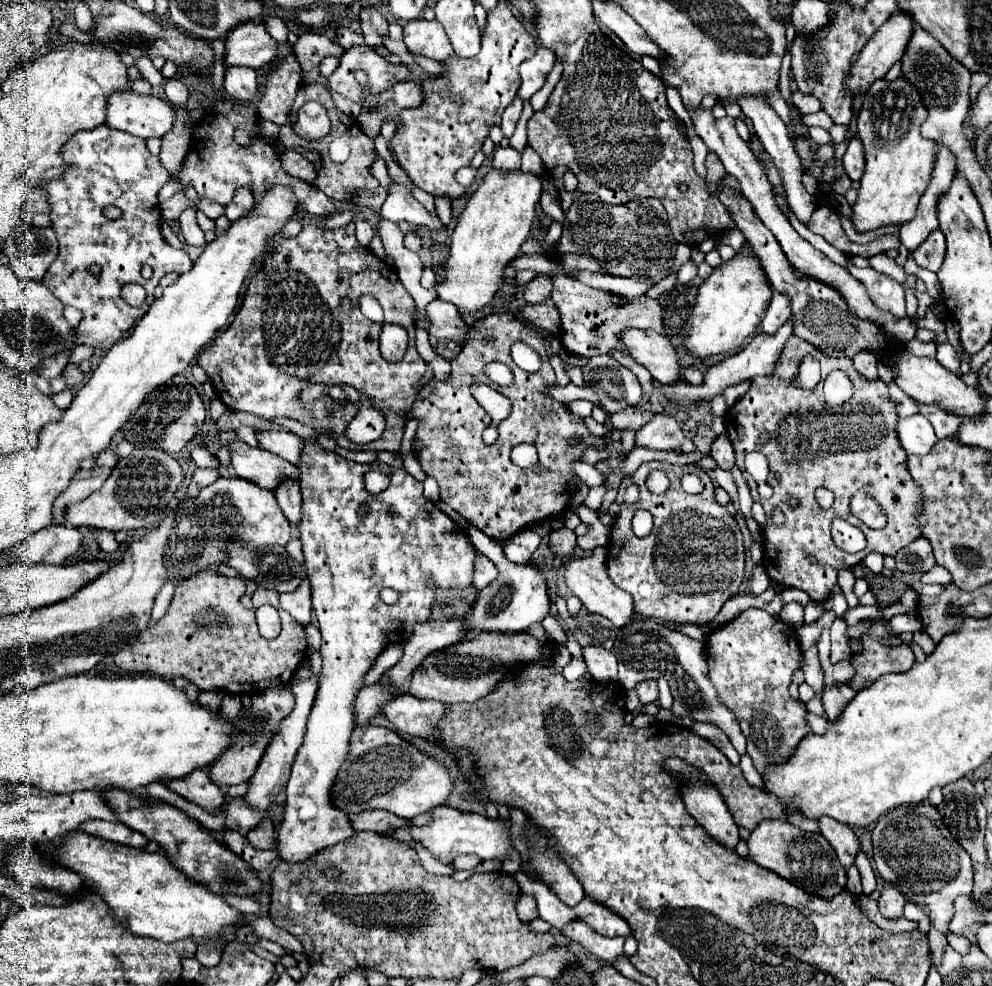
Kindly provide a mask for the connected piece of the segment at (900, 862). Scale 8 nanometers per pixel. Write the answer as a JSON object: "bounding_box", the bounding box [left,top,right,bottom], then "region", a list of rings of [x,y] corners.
{"bounding_box":[872,802,974,966],"region":[[[928,802],[898,806],[880,816],[872,830],[872,842],[878,876],[886,884],[896,884],[896,888],[912,904],[924,906],[930,922],[934,922],[930,928],[930,960],[934,966],[940,966],[948,922],[954,914],[954,898],[970,894],[974,886],[970,856],[958,844],[958,840],[954,840],[936,806]]]}

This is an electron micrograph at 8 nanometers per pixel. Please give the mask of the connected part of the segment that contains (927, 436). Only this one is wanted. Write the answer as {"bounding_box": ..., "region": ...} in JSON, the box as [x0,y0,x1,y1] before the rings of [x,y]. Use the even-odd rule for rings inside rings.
{"bounding_box":[898,414,938,454],"region":[[[916,414],[910,418],[900,418],[898,436],[900,436],[902,448],[908,454],[926,454],[938,442],[932,424],[922,414]]]}

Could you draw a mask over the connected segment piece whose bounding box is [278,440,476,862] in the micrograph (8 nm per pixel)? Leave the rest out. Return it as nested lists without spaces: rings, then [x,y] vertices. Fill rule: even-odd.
[[[304,440],[298,470],[302,490],[302,518],[298,522],[298,534],[304,548],[308,580],[312,586],[312,608],[316,612],[318,628],[322,632],[320,652],[324,658],[324,666],[316,704],[308,718],[304,744],[296,754],[292,774],[286,786],[286,812],[278,828],[278,854],[286,862],[308,860],[310,856],[314,856],[314,852],[344,842],[354,834],[348,816],[332,806],[330,786],[334,782],[334,774],[338,774],[338,768],[348,754],[348,740],[354,728],[354,698],[362,688],[362,678],[374,664],[376,656],[388,644],[400,644],[402,640],[410,638],[414,624],[422,624],[428,620],[436,588],[466,588],[472,584],[476,558],[476,550],[466,538],[466,534],[458,532],[458,526],[444,512],[440,512],[436,504],[426,500],[423,484],[417,482],[404,468],[392,468],[378,460],[358,464],[342,458],[336,452],[324,450],[316,442]],[[376,468],[382,472],[390,472],[390,486],[380,494],[370,494],[364,488],[364,474]],[[362,504],[368,506],[364,514],[360,512]],[[388,508],[392,508],[394,514],[388,514]],[[428,582],[432,582],[434,588],[428,588]],[[382,588],[396,590],[400,594],[398,602],[386,606],[380,600]]]

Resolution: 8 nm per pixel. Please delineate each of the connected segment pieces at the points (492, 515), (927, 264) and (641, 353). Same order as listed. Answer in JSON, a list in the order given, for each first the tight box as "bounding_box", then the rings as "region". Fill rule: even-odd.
[{"bounding_box":[410,312,606,540],"region":[[[496,312],[482,316],[472,324],[464,348],[452,360],[448,380],[430,380],[420,390],[418,404],[410,410],[412,418],[420,420],[414,436],[414,454],[426,476],[440,484],[440,500],[494,540],[506,540],[518,530],[536,526],[548,518],[562,518],[572,502],[570,484],[576,476],[572,464],[582,458],[586,448],[598,446],[598,450],[602,450],[606,446],[602,436],[592,436],[588,432],[584,418],[574,416],[562,402],[556,402],[546,394],[550,386],[556,386],[556,374],[548,364],[544,334],[512,312]],[[518,340],[528,342],[540,354],[542,366],[538,372],[524,372],[514,364],[510,346]],[[490,362],[506,364],[514,374],[514,382],[510,386],[498,386],[489,380],[485,368]],[[474,382],[486,382],[490,388],[512,400],[512,412],[496,426],[498,440],[492,446],[482,442],[482,432],[492,420],[484,408],[476,408],[476,400],[470,394]],[[570,436],[580,436],[580,444],[570,446]],[[522,442],[528,442],[538,450],[538,464],[532,468],[520,468],[510,460],[512,448]]]},{"bounding_box":[912,228,946,272],"region":[[[936,228],[934,232],[930,232],[930,236],[926,238],[926,242],[922,242],[912,254],[914,254],[914,262],[920,268],[926,268],[930,272],[938,272],[944,260],[944,252],[946,252],[946,242],[942,232]]]},{"bounding_box":[620,330,678,384],"region":[[[626,330],[620,334],[620,340],[628,354],[650,370],[654,380],[670,384],[678,378],[678,356],[666,336],[654,330]]]}]

